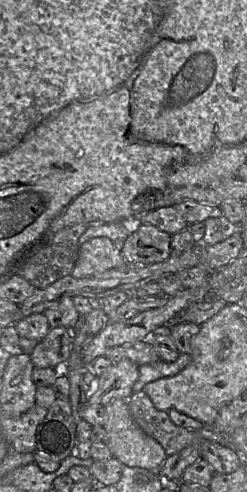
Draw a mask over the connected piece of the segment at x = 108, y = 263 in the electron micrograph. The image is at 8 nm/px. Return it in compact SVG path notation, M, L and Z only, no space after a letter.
M95 237L79 244L78 257L70 273L74 278L88 278L126 263L116 245L107 237Z

